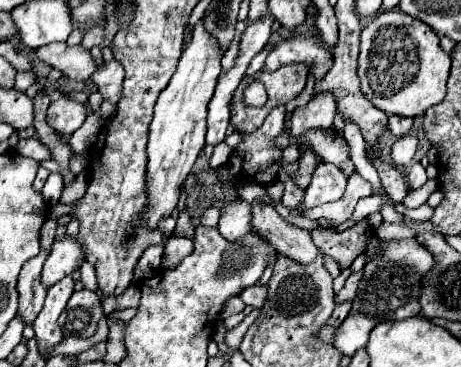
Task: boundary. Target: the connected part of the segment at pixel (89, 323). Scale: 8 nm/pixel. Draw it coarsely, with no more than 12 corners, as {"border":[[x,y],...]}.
{"border":[[74,291],[60,327],[92,337],[104,309],[94,291]]}

